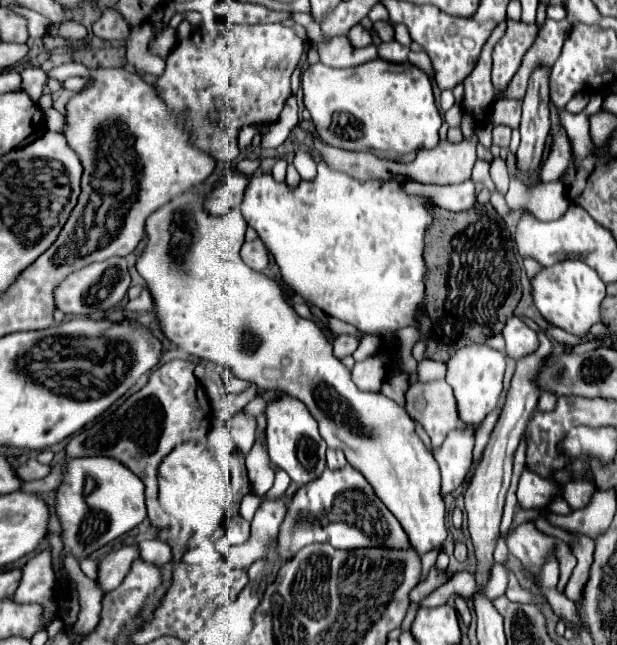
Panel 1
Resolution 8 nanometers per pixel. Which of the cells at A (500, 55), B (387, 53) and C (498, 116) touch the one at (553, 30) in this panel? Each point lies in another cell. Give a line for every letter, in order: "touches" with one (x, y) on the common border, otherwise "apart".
A: touches (521, 63)
B: apart
C: touches (513, 97)

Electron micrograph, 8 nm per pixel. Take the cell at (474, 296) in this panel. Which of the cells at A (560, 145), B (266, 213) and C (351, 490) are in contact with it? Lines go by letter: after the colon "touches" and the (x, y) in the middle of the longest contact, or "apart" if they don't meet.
A: apart
B: touches (427, 266)
C: apart

